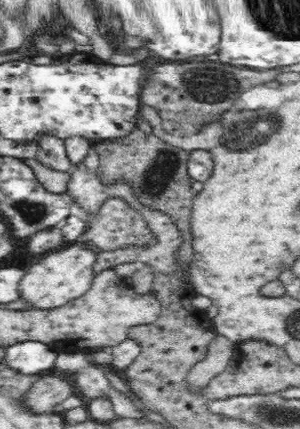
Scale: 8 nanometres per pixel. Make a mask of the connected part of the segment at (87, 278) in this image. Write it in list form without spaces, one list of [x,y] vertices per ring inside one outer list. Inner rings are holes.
[[[75,243],[72,247],[58,252],[51,251],[42,256],[42,259],[28,267],[19,283],[20,298],[30,308],[40,311],[48,311],[53,308],[64,306],[73,299],[84,295],[90,289],[92,280],[95,278],[94,265],[96,254],[91,248],[86,248],[82,243]]]

